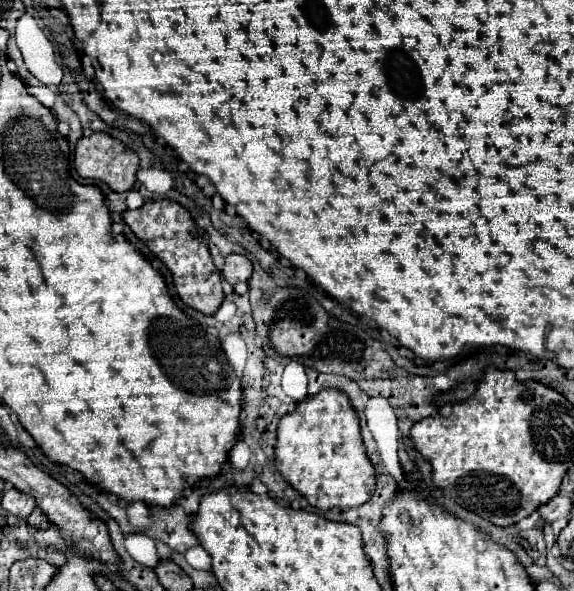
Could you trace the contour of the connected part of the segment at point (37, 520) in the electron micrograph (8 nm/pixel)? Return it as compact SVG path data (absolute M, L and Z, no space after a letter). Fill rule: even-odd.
M35 507L33 513L27 517L27 525L29 525L31 531L45 531L45 529L51 527L49 521L47 521L47 517L45 517L41 511L37 511L37 507Z

